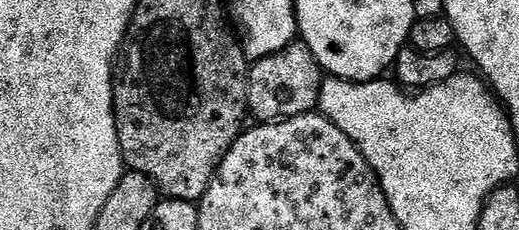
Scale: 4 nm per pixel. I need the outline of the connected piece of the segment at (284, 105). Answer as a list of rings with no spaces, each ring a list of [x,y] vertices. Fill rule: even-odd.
[[[301,42],[290,44],[263,60],[253,61],[250,64],[246,103],[249,115],[253,119],[255,116],[258,122],[277,122],[315,111],[323,79],[324,73],[312,50],[308,50],[308,46]]]

